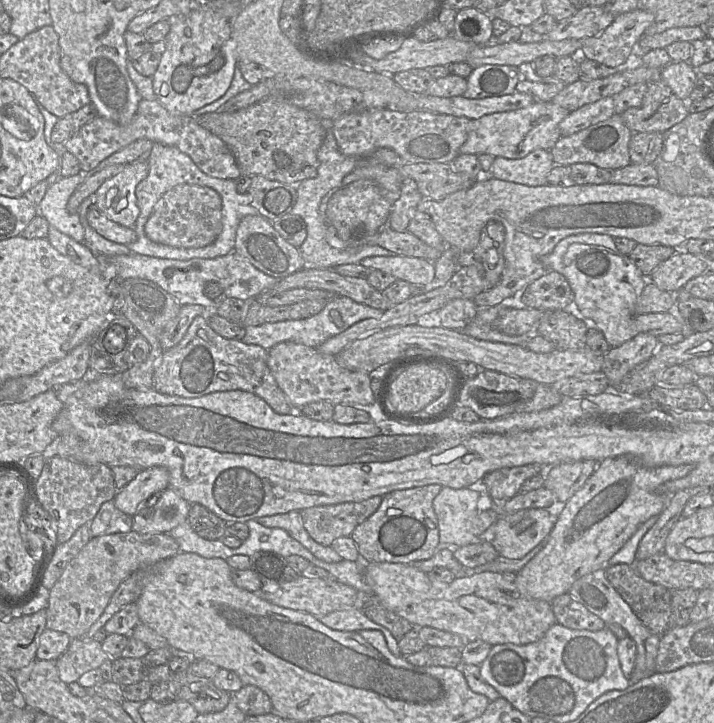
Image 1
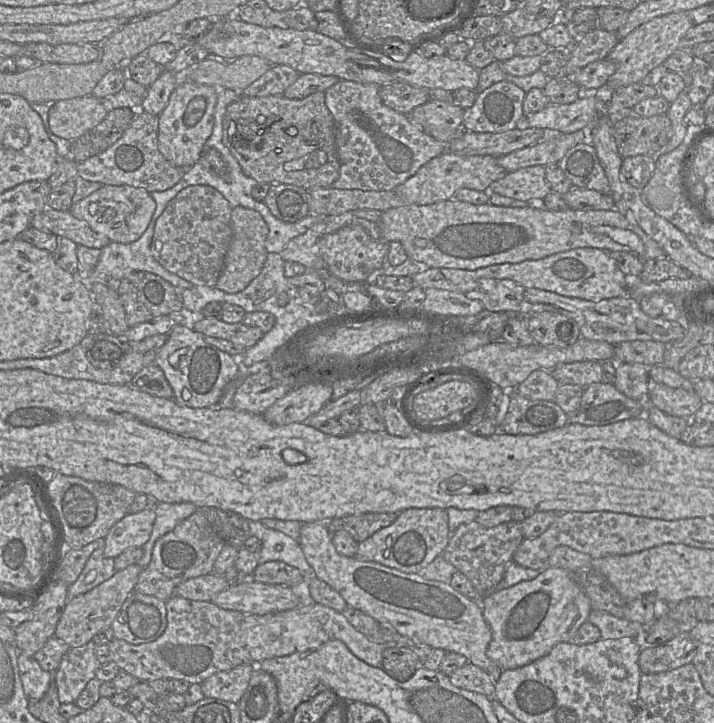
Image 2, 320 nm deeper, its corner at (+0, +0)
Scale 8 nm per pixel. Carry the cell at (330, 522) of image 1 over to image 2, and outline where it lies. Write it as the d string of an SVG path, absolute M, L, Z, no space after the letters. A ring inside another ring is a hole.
M365 513L333 519L326 524L331 534L345 531L360 543L381 528L391 525L398 515L399 513Z

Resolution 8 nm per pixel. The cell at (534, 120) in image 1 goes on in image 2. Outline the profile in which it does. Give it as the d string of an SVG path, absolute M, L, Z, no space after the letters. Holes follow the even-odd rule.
M446 150L420 167L414 175L397 186L394 191L402 199L403 204L427 205L452 199L455 193L462 188L484 191L492 182L503 178L506 174L507 171L498 163L498 157L462 155Z

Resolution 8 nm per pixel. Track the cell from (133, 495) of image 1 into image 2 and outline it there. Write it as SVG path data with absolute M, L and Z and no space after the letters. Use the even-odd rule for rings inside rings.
M151 504L142 511L126 514L104 538L104 556L116 558L131 547L143 547L150 538L155 519Z

